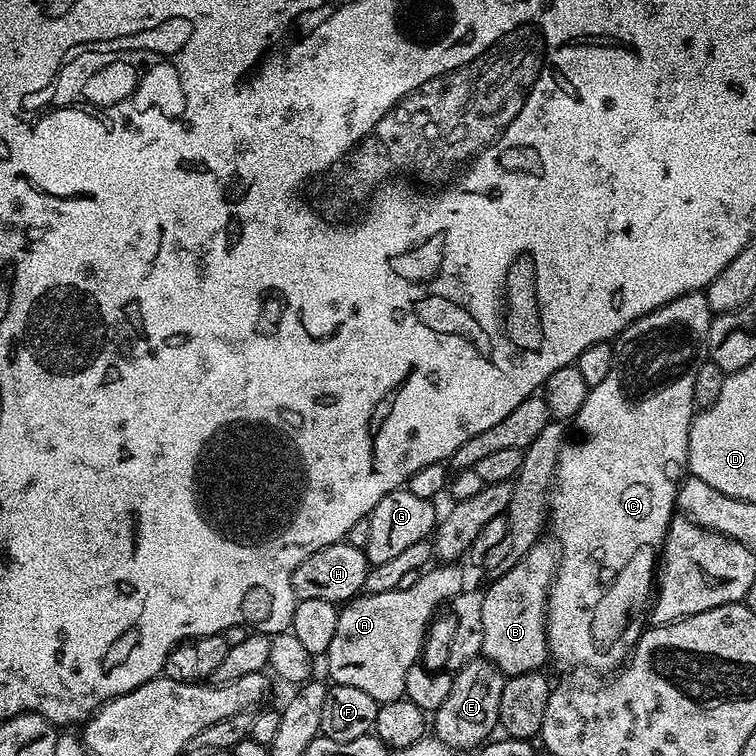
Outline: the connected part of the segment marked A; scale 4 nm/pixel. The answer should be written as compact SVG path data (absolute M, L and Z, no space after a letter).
M444 562L436 566L440 568L429 567L427 570L421 571L418 582L410 590L395 588L382 594L370 592L347 601L340 608L338 630L334 630L334 638L330 641L326 653L328 672L332 675L331 683L355 686L358 690L370 694L370 698L374 698L379 705L405 699L406 674L409 672L410 666L414 666L421 659L420 651L424 648L424 635L428 632L428 623L431 622L436 607L443 600L451 601L465 591L464 572L459 568L460 566L456 562Z

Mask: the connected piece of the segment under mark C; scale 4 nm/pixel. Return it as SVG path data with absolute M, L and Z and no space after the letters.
M703 291L691 292L679 296L666 306L646 314L635 320L625 332L620 333L614 347L616 357L614 366L610 366L610 374L606 374L603 382L588 389L586 402L582 402L582 410L574 418L574 425L580 431L576 441L565 443L560 452L554 483L550 488L548 510L550 513L550 532L558 545L558 559L556 561L556 577L548 591L548 654L551 663L560 668L575 670L580 664L595 665L605 674L612 669L619 668L632 655L632 649L640 640L646 627L646 617L650 612L650 601L654 596L654 577L658 572L658 553L661 551L664 538L668 534L668 525L674 519L676 495L682 481L688 472L688 443L690 442L690 426L694 415L694 378L698 374L698 366L706 363L708 350L708 331L712 325L714 314L708 305L708 297Z

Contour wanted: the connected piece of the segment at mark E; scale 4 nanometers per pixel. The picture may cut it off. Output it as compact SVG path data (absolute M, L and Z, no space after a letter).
M483 658L470 661L452 677L450 694L434 713L430 728L437 740L446 746L467 750L479 749L497 731L500 723L502 690L506 677L500 669Z

